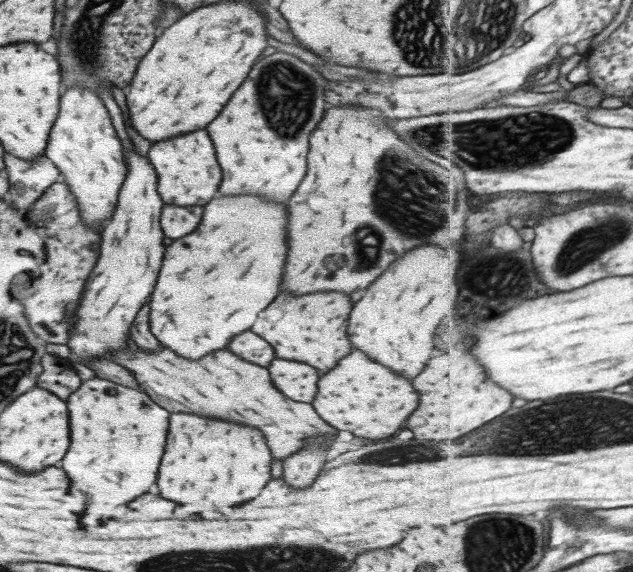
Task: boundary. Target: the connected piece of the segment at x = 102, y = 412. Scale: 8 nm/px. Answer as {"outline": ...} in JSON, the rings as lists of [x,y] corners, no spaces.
{"outline":[[[97,376],[80,381],[80,385],[65,401],[70,443],[65,456],[62,456],[61,468],[71,480],[71,486],[69,486],[69,502],[71,502],[69,508],[71,510],[58,510],[57,512],[65,512],[65,514],[69,512],[67,514],[69,518],[65,516],[62,519],[93,530],[93,524],[97,524],[99,520],[99,504],[103,508],[101,516],[105,516],[105,520],[111,520],[121,514],[121,508],[125,506],[125,502],[145,494],[149,486],[155,482],[157,464],[166,445],[169,412],[154,403],[143,391],[121,386]]]}

